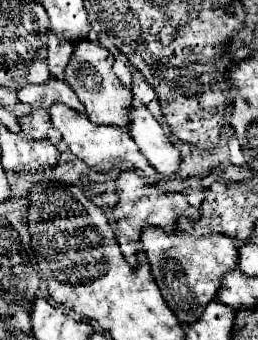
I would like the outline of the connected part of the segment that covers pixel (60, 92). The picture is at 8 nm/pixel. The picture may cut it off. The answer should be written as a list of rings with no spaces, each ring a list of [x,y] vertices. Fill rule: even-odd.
[[[51,78],[47,84],[37,84],[37,86],[25,86],[17,92],[17,98],[25,104],[31,104],[33,108],[45,108],[49,110],[55,102],[67,104],[69,108],[77,112],[85,112],[85,106],[79,102],[77,94],[71,90],[67,82]]]

